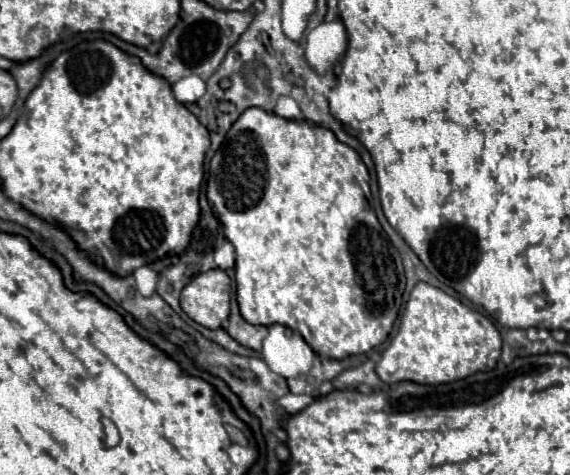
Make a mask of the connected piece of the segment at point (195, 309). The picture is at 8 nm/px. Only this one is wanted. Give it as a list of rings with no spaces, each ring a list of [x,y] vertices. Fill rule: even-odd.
[[[223,269],[199,273],[181,291],[181,309],[199,325],[219,329],[229,317],[231,279]]]

